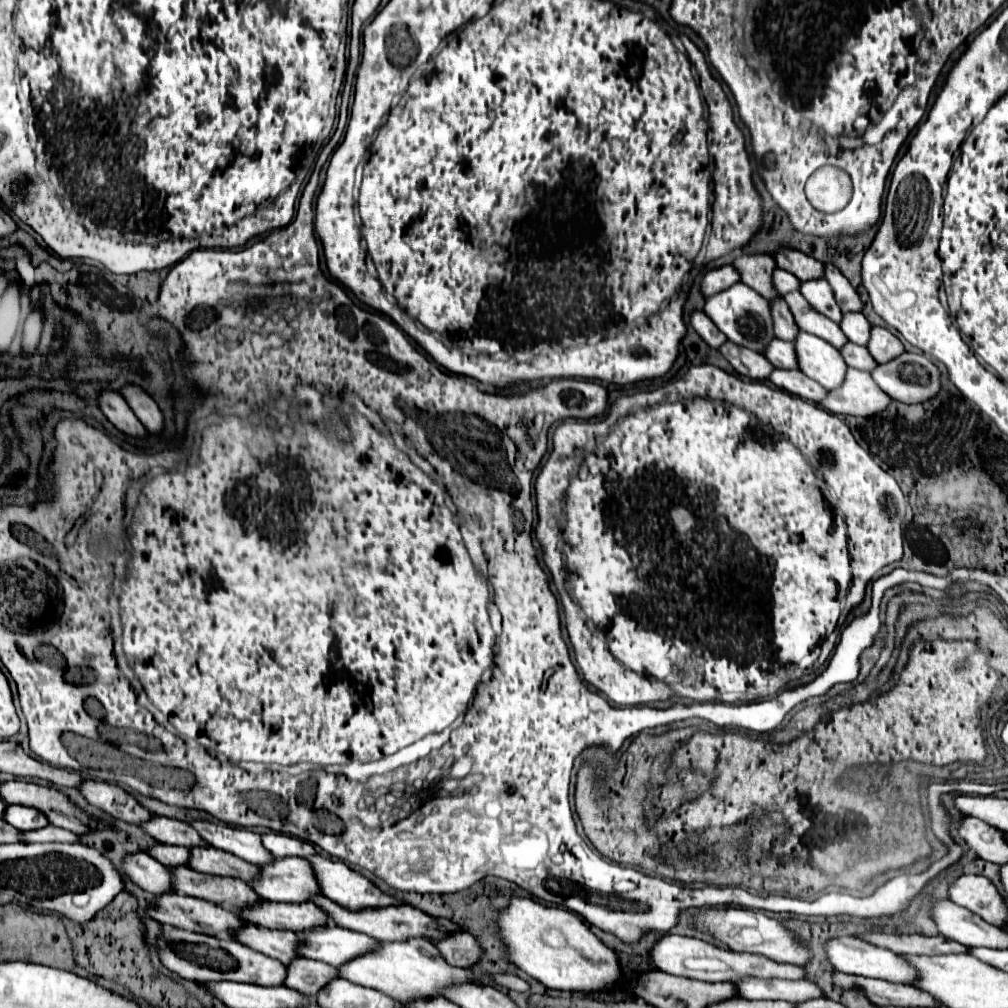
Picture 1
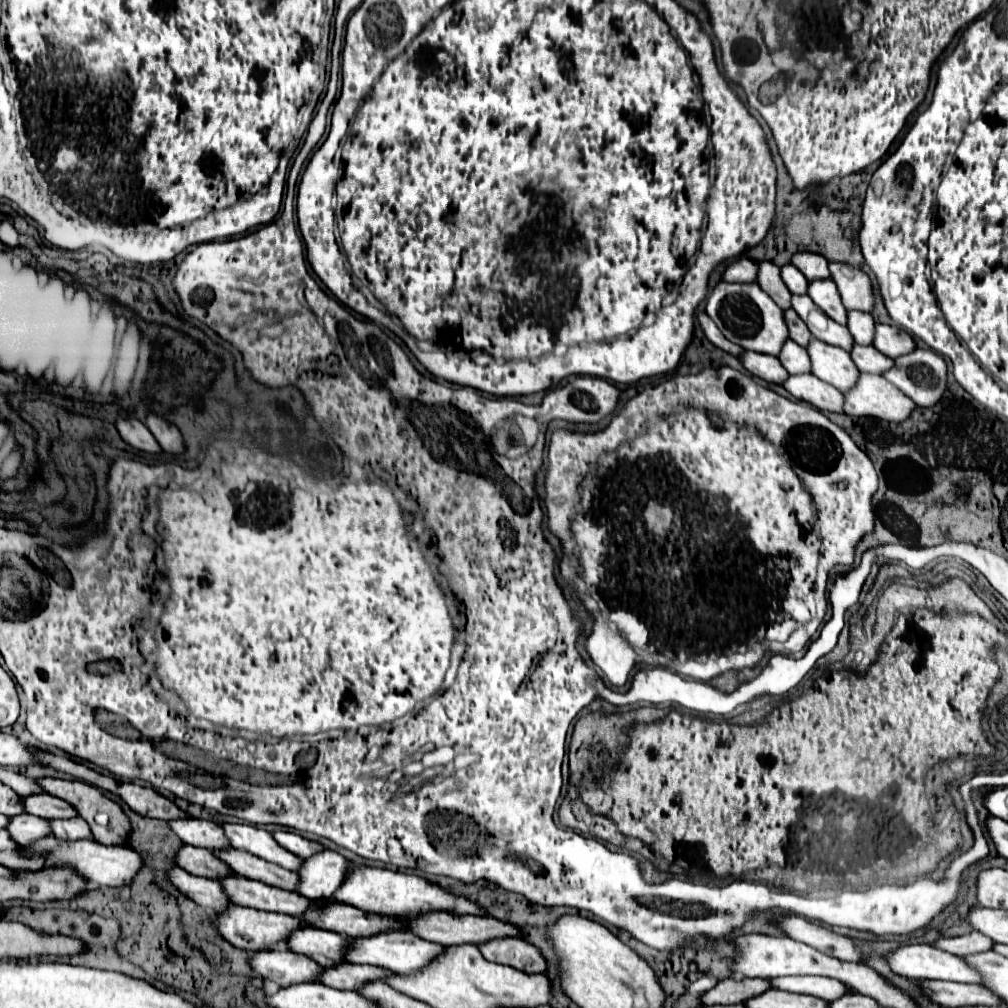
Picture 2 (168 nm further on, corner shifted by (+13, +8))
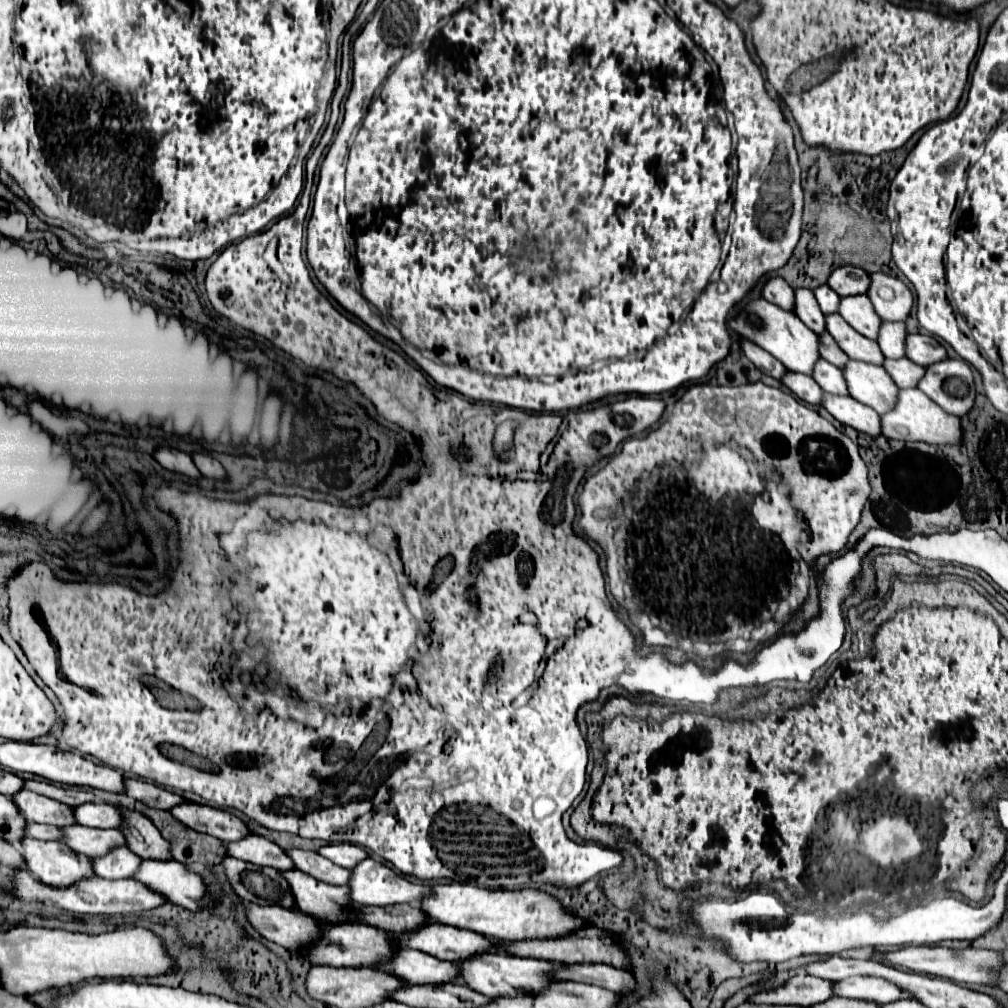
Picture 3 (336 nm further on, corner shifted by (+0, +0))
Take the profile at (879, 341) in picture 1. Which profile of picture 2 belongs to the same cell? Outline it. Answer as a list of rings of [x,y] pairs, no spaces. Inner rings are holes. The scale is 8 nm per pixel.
[[[887,324],[875,326],[873,346],[889,358],[897,358],[901,354],[909,354],[911,350],[915,350],[915,342],[905,330],[899,330],[899,328],[887,326]]]

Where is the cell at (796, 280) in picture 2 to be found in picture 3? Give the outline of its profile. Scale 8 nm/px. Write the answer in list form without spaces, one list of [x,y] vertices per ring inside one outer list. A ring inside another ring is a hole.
[[[820,286],[818,290],[814,290],[814,296],[822,308],[824,314],[834,314],[838,312],[838,304],[840,304],[840,296],[834,294],[834,290],[830,286]]]

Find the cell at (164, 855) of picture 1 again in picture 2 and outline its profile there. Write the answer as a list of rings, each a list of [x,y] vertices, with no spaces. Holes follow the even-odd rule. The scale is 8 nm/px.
[[[181,846],[179,852],[175,854],[175,862],[179,868],[187,870],[189,874],[203,876],[203,878],[221,878],[225,874],[233,874],[219,858],[205,848],[195,848],[195,846]]]

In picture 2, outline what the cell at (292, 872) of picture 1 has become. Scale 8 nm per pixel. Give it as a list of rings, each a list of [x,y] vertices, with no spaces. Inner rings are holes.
[[[331,850],[317,852],[311,858],[305,858],[297,870],[299,884],[295,892],[309,900],[331,898],[333,890],[341,884],[345,868],[349,868],[349,862],[341,854]]]

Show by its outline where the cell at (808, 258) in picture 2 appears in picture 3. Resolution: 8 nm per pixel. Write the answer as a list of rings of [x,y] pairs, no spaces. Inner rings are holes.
[[[840,266],[828,278],[828,286],[840,296],[856,296],[866,294],[870,288],[870,274],[862,268],[854,266]]]

